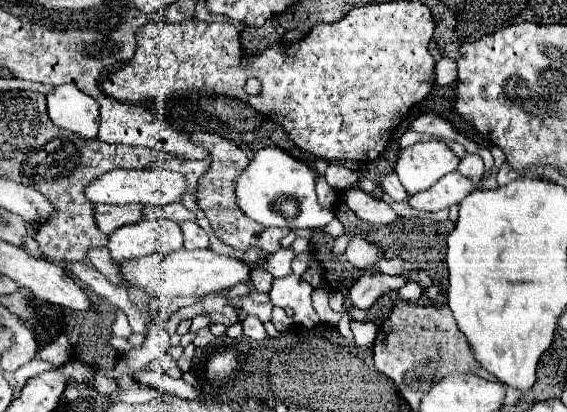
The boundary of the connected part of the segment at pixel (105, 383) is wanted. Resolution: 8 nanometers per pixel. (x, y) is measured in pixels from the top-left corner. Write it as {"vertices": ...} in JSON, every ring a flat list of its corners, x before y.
{"vertices":[[94,375,88,381,88,385,94,387,100,395,112,395,114,391,118,391,118,381,112,377,106,377,106,375]]}

